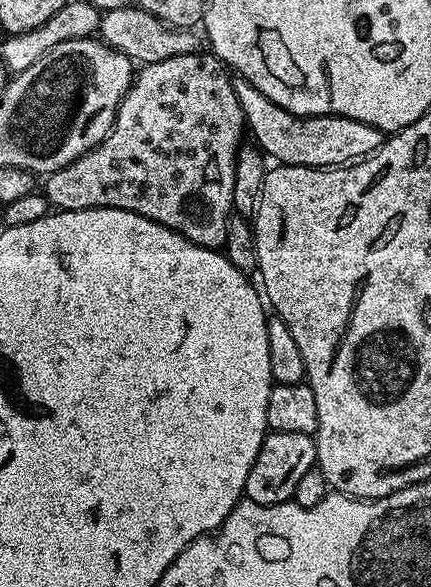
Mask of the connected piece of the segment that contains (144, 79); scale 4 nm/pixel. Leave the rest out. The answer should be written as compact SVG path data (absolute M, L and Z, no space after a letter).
M200 51L188 52L175 58L163 58L163 62L144 65L134 75L133 83L125 92L125 97L119 102L117 107L117 117L113 122L113 128L107 134L107 138L99 146L95 146L87 154L83 154L75 162L63 166L57 172L50 172L44 177L45 188L43 194L48 198L50 205L54 209L63 212L74 212L84 208L118 208L139 214L148 220L159 222L167 226L173 232L178 232L191 242L195 242L204 248L220 249L227 238L228 220L234 215L233 211L233 191L235 190L235 166L237 165L237 149L243 143L246 135L247 125L245 115L239 106L239 98L233 89L233 80L224 64L212 54L201 56Z

